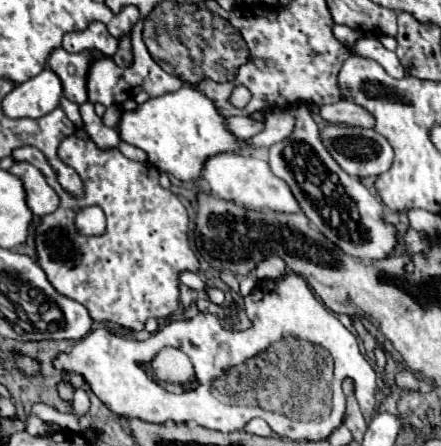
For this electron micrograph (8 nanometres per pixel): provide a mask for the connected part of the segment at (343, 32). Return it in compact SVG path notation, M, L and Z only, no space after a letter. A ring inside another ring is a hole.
M335 26L335 28L333 28L333 34L335 34L341 42L345 42L345 44L349 44L349 42L357 40L359 36L363 36L361 30L351 30L349 26Z

